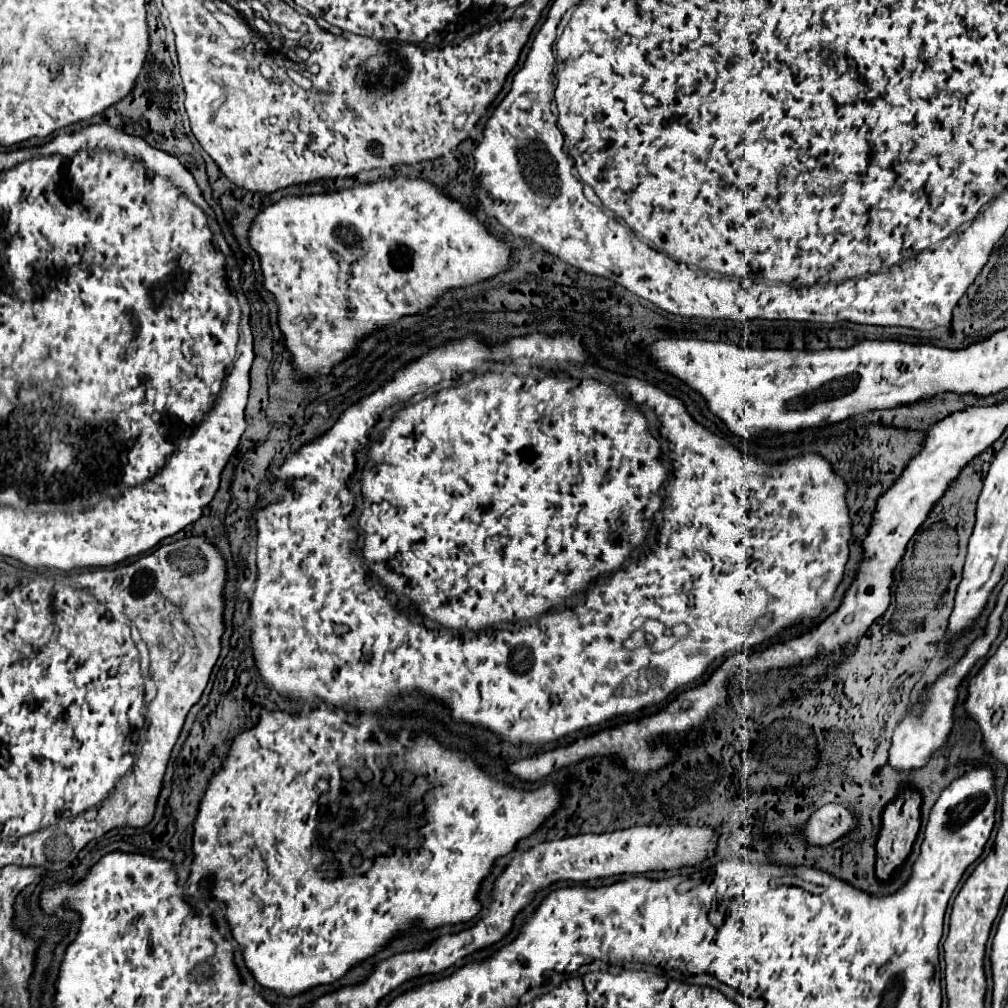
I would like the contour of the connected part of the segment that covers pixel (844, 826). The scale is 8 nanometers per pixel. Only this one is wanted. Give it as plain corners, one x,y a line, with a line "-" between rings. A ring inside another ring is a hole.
827,803
809,817
803,835
813,845
827,845
845,835
851,827
855,827
853,815
839,803

